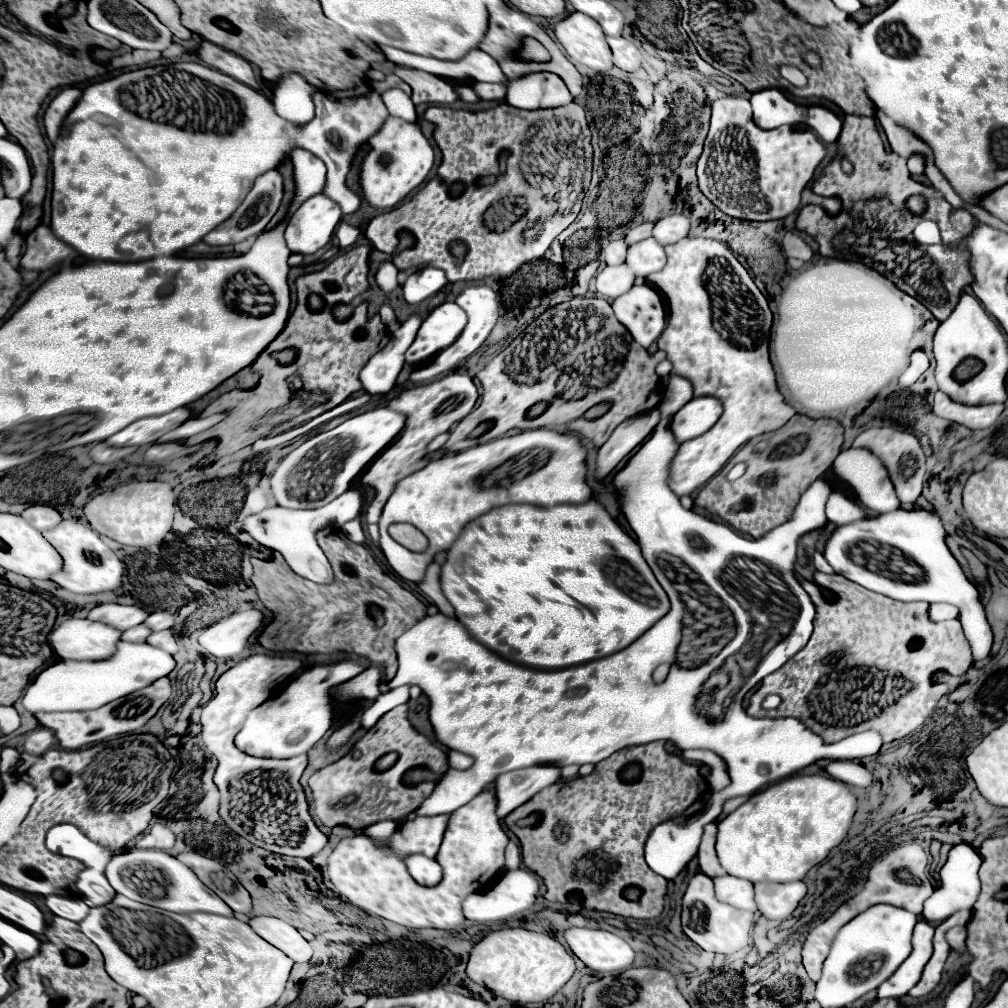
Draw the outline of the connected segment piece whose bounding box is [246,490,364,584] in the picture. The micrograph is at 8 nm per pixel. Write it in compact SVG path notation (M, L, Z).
M348 490L342 496L338 496L336 500L332 500L328 506L316 508L316 510L290 510L290 508L282 508L282 506L274 506L274 508L266 508L254 516L250 516L246 520L246 530L266 548L278 550L282 552L284 560L288 562L288 566L302 578L308 578L316 584L330 584L332 582L332 568L328 558L324 556L324 552L320 550L318 542L316 542L316 532L336 524L342 526L348 520L360 518L362 514L362 494L358 490Z

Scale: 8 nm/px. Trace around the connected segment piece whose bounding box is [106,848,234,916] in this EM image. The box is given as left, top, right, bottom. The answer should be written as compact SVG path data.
M130 848L128 852L112 858L112 862L106 866L106 878L110 882L116 882L116 894L122 894L130 900L154 908L180 912L180 914L210 912L220 916L234 916L232 908L228 908L226 902L220 902L220 898L216 898L216 894L212 894L188 866L184 866L178 858L162 850Z

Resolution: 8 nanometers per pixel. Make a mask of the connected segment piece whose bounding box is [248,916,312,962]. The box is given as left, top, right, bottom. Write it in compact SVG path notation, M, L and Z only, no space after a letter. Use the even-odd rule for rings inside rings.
M254 916L248 922L266 942L282 950L294 962L308 962L312 958L312 946L302 938L302 934L288 922L272 916Z

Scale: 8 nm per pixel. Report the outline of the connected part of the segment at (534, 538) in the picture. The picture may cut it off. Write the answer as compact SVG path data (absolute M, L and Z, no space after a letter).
M588 500L584 504L562 504L562 506L534 506L534 504L508 504L488 514L472 520L460 534L460 538L448 550L448 558L442 566L442 592L456 608L458 620L466 626L466 630L482 642L486 648L494 650L502 658L524 664L532 668L568 668L576 664L584 664L590 660L598 660L610 656L614 652L624 650L636 638L640 638L648 628L652 628L666 612L670 610L670 600L664 588L654 578L650 566L640 554L640 546L612 520L612 516L604 510L596 500Z

